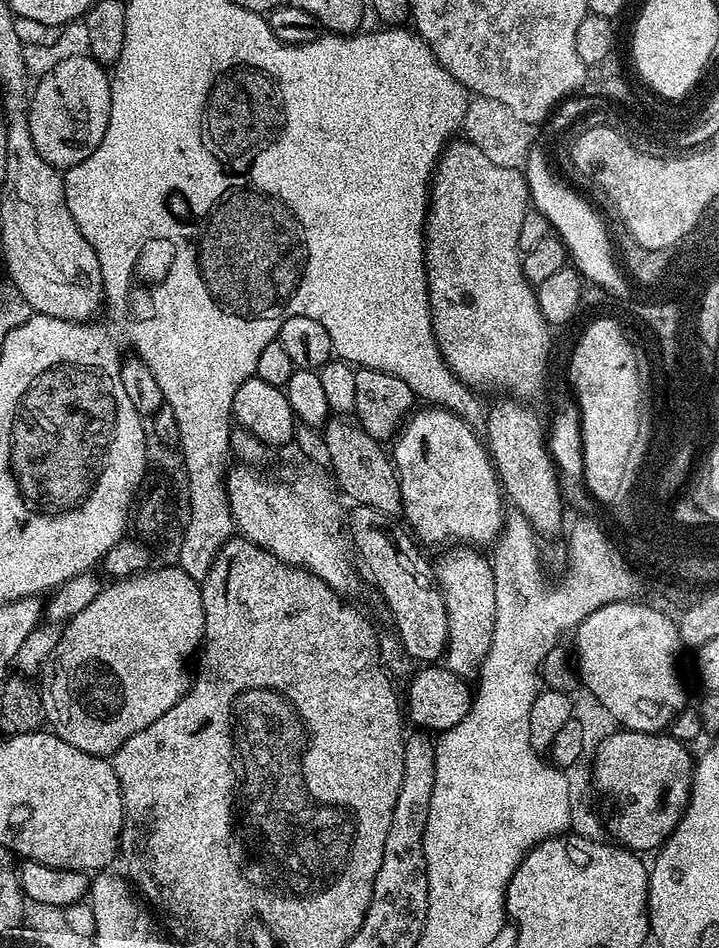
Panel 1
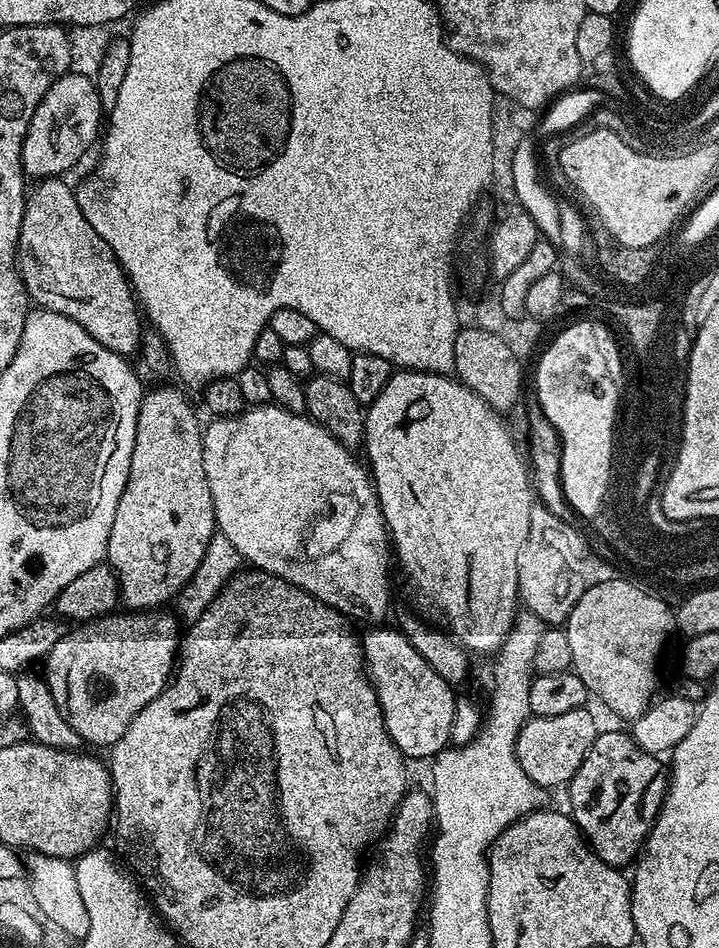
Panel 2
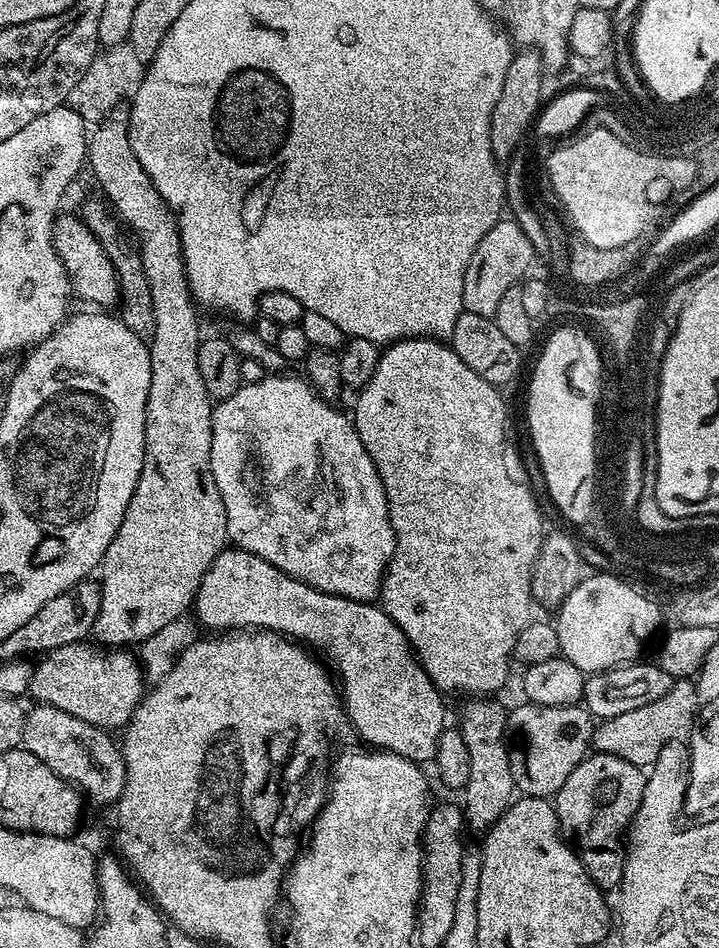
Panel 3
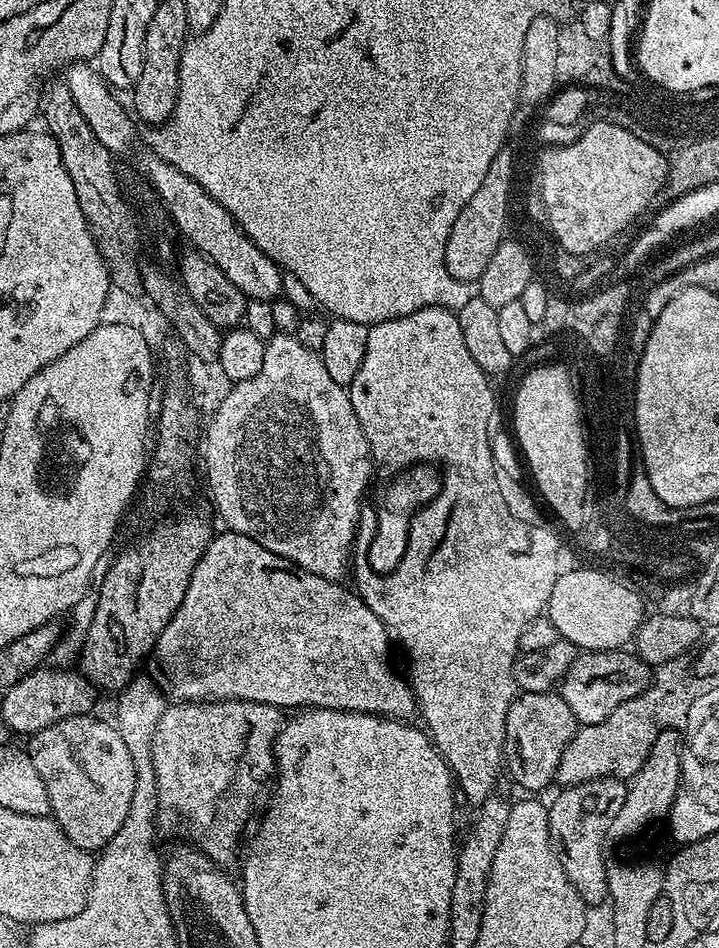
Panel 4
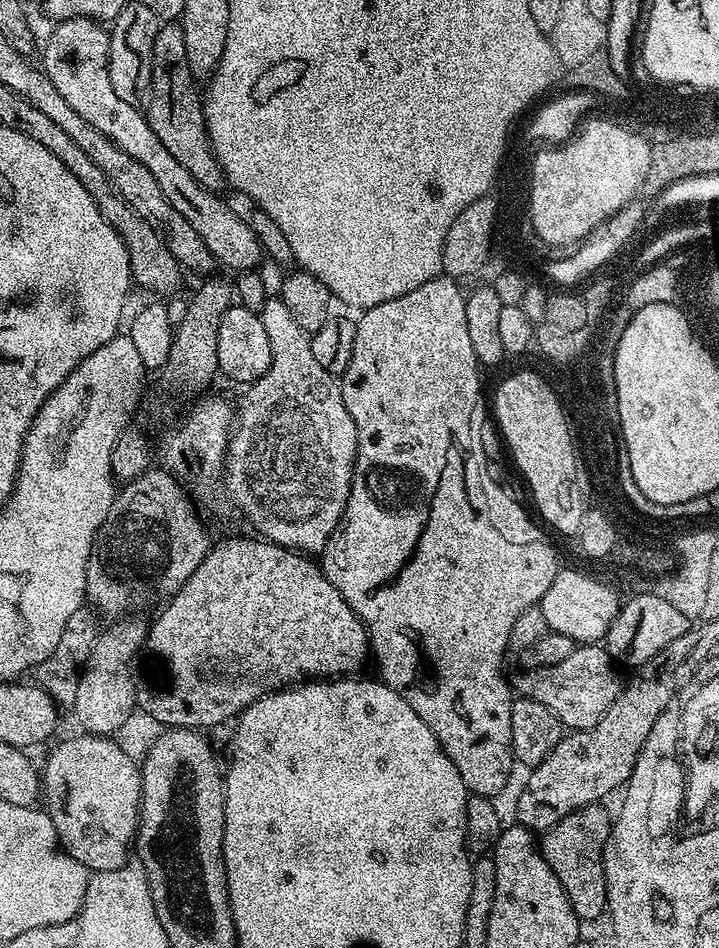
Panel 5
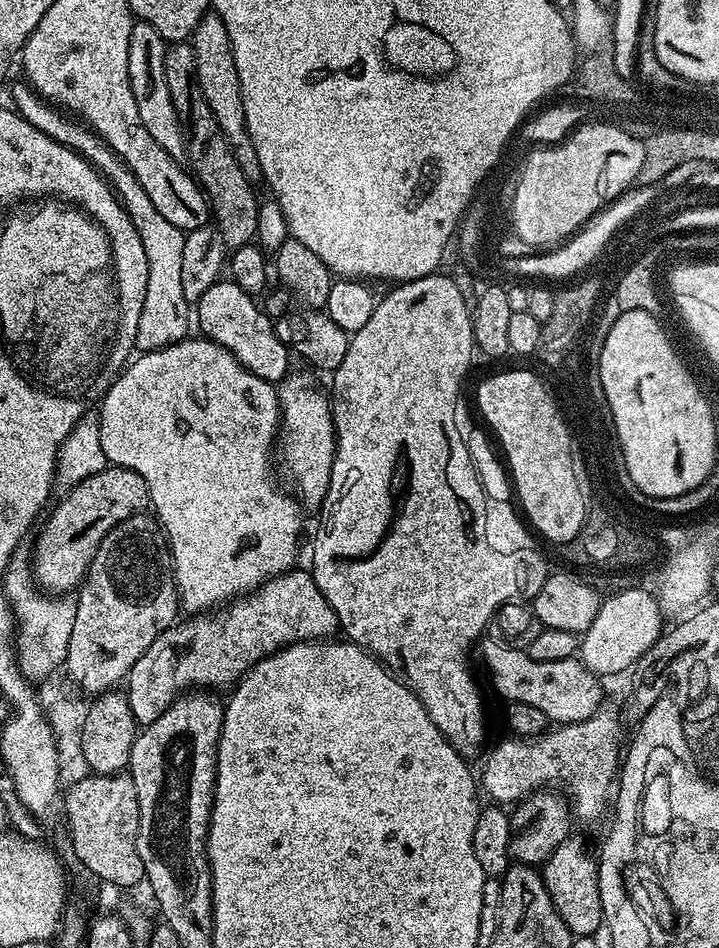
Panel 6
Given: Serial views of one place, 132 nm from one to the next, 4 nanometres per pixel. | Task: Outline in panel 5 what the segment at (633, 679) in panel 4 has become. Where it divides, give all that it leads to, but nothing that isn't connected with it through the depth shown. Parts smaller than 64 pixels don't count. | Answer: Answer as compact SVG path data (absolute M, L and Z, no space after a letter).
M596 642L580 644L574 654L570 654L570 658L565 658L563 662L558 662L558 666L521 671L521 676L514 680L514 688L521 697L546 706L565 729L593 728L618 698L622 679L616 671L617 665L609 656L607 648Z

